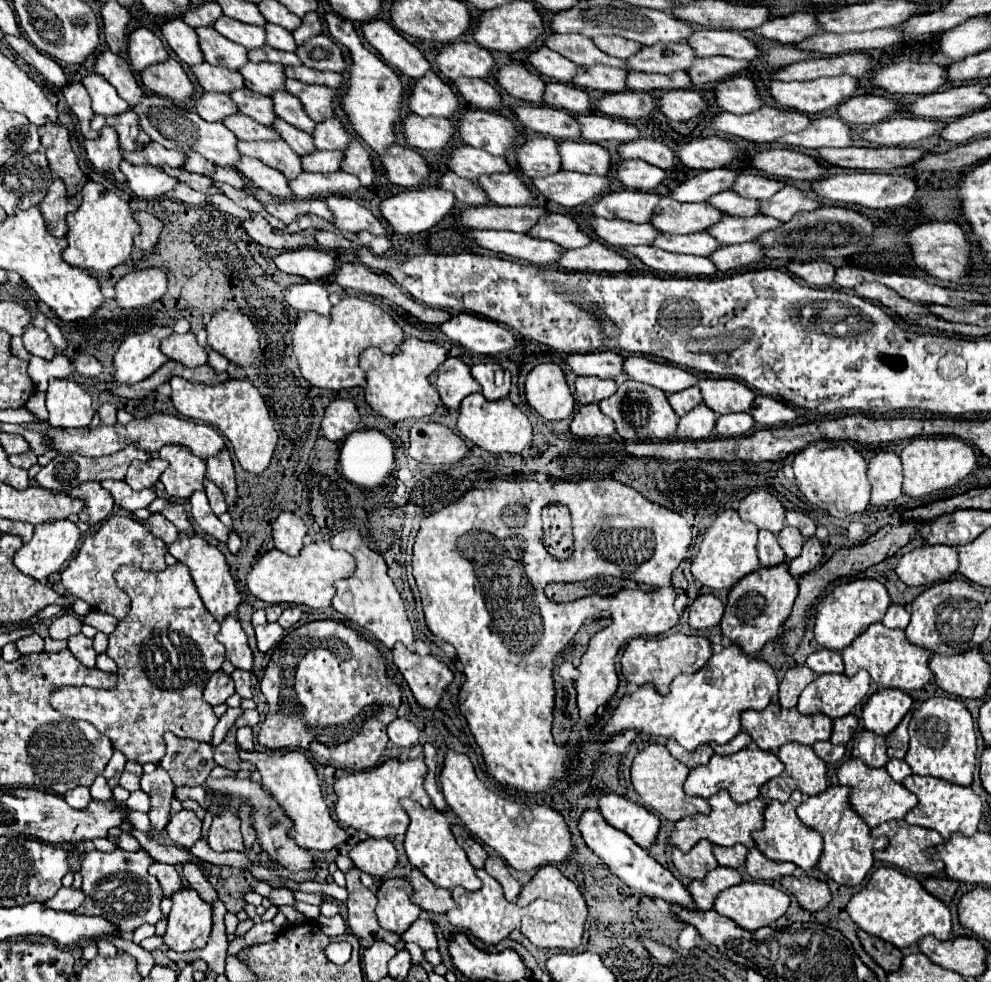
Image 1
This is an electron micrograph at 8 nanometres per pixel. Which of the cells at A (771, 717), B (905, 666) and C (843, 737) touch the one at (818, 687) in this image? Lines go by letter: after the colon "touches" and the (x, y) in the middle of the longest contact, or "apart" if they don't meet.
A: touches (813, 714)
B: touches (858, 671)
C: touches (842, 716)

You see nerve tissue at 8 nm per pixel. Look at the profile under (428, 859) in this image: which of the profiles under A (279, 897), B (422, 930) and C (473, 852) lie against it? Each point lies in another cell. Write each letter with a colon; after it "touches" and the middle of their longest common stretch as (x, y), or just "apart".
A: apart
B: apart
C: touches (462, 848)

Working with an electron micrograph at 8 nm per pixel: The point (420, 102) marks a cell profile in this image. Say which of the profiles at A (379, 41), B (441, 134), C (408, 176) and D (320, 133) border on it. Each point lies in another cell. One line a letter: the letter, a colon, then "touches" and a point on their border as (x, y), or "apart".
A: touches (422, 75)
B: touches (432, 115)
C: apart
D: apart

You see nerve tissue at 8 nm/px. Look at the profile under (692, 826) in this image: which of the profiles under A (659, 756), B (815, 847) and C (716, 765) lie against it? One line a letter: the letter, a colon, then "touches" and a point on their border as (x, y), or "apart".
A: touches (696, 814)
B: touches (761, 827)
C: touches (732, 798)

